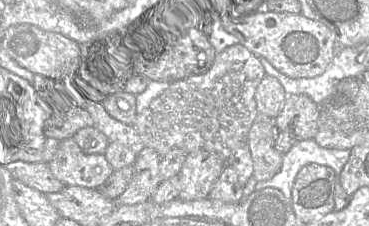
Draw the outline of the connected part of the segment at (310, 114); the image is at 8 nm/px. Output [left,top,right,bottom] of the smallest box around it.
[275,95,320,154]

